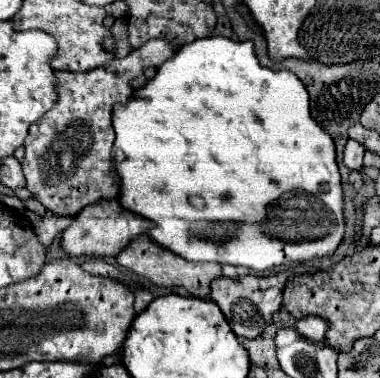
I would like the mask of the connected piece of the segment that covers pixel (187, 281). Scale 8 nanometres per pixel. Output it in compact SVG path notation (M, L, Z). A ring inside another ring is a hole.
M140 235L128 249L124 249L116 261L130 271L134 271L140 277L146 277L158 287L184 287L192 297L198 299L208 299L210 297L210 283L222 275L222 267L218 263L192 263L176 253L160 247L156 241L152 241L150 235Z

